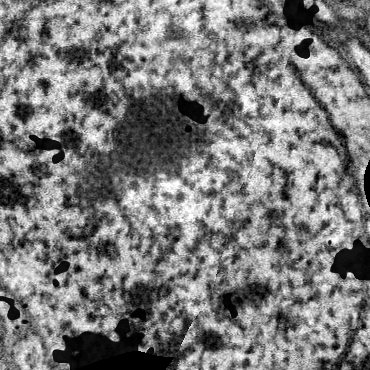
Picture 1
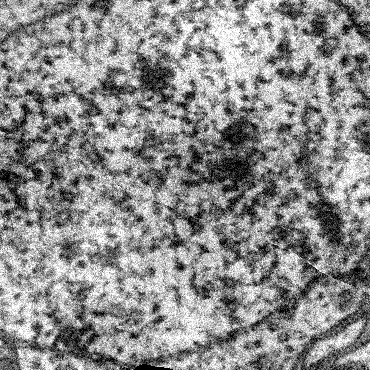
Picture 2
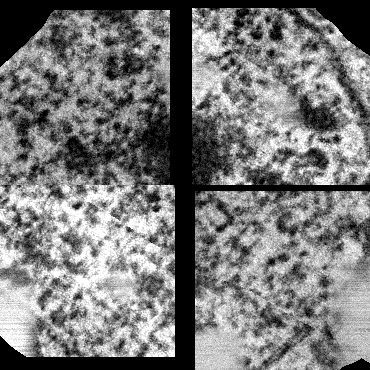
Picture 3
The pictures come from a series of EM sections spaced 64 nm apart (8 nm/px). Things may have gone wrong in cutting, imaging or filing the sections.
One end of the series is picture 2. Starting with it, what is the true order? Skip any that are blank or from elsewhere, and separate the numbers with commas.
2, 3, 1

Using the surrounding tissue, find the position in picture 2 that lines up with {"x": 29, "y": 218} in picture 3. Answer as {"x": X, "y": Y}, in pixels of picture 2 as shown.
{"x": 71, "y": 123}

